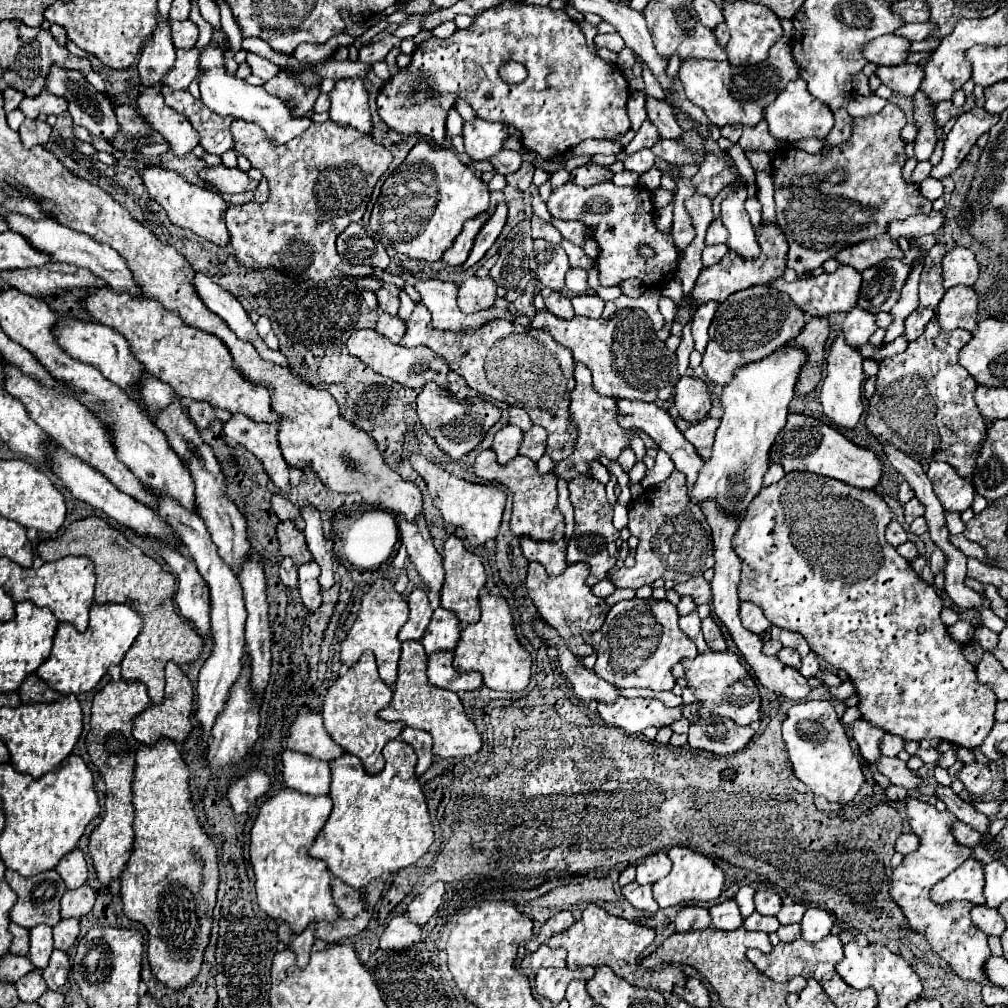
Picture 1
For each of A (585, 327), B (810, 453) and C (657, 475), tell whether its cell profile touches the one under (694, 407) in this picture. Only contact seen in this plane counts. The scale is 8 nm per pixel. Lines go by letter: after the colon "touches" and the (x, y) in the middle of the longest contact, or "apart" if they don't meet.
A: touches (675, 387)
B: apart
C: apart

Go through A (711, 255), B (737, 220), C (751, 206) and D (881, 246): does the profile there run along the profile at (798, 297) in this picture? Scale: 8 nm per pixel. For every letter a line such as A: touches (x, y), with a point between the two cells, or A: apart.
A: apart
B: apart
C: apart
D: touches (851, 266)

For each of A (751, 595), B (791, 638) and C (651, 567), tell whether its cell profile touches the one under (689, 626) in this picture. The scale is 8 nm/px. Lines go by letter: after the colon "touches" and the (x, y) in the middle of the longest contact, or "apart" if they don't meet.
A: apart
B: apart
C: apart

